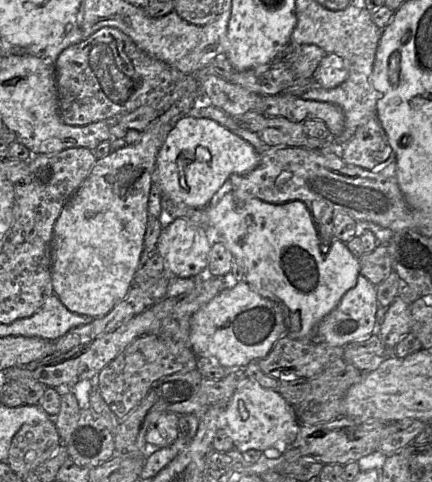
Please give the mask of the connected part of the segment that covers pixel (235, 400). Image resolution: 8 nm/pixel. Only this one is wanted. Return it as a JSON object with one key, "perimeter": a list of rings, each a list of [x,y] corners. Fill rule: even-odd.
{"perimeter":[[[245,377],[238,385],[233,396],[224,408],[224,428],[231,438],[234,448],[240,453],[258,450],[264,453],[274,449],[283,453],[296,439],[300,424],[295,409],[275,389],[263,388],[250,377]],[[243,402],[248,418],[242,419],[238,404]]]}

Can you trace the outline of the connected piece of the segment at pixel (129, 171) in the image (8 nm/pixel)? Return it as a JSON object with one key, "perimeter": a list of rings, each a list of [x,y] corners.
{"perimeter":[[[198,93],[185,95],[143,131],[138,144],[126,145],[98,159],[87,178],[64,205],[54,224],[51,279],[53,293],[69,311],[99,318],[108,314],[128,295],[144,251],[144,236],[149,218],[148,199],[158,152],[176,123],[189,115],[200,101]]]}

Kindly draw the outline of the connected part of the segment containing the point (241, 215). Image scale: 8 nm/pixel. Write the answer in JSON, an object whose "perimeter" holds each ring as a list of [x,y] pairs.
{"perimeter":[[[230,190],[216,204],[200,209],[194,223],[213,229],[213,238],[218,237],[234,257],[242,260],[244,281],[253,290],[285,308],[287,335],[292,338],[313,339],[320,321],[357,283],[359,259],[341,240],[323,244],[319,222],[315,223],[303,201],[273,204],[253,197],[241,205]]]}

